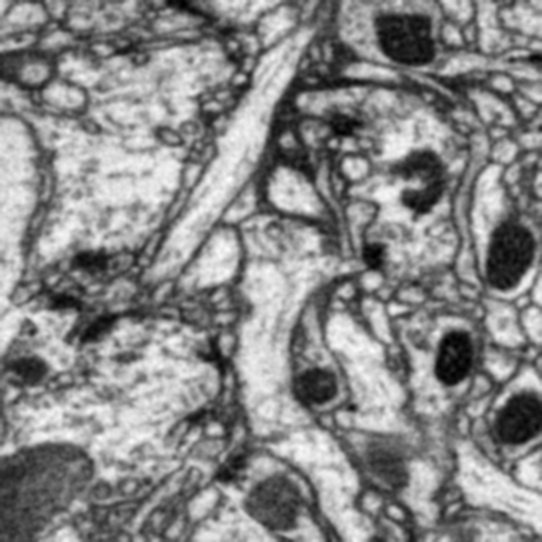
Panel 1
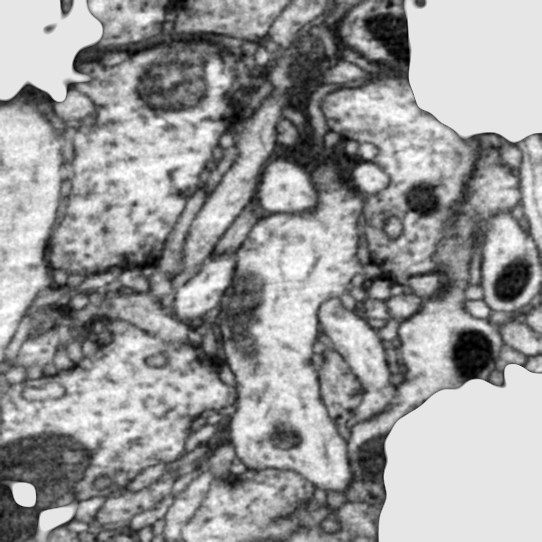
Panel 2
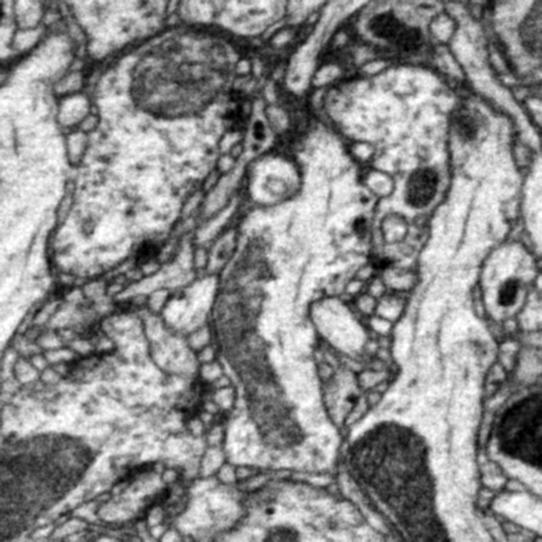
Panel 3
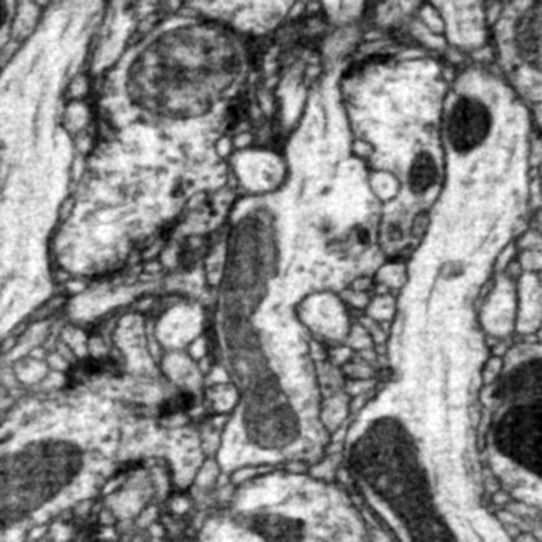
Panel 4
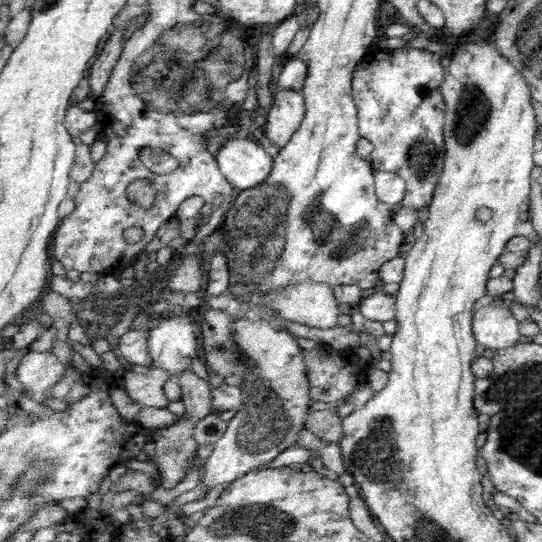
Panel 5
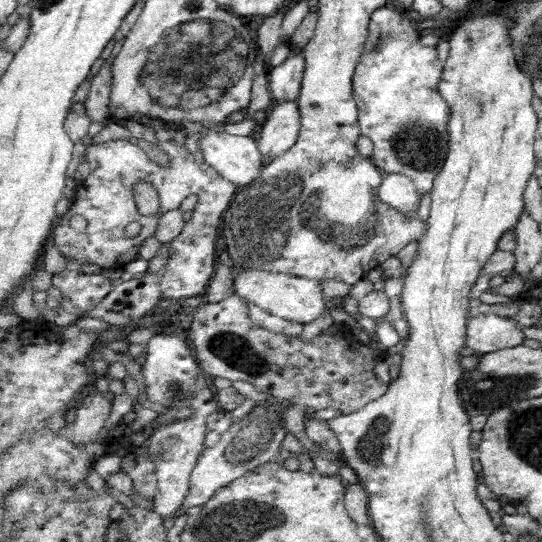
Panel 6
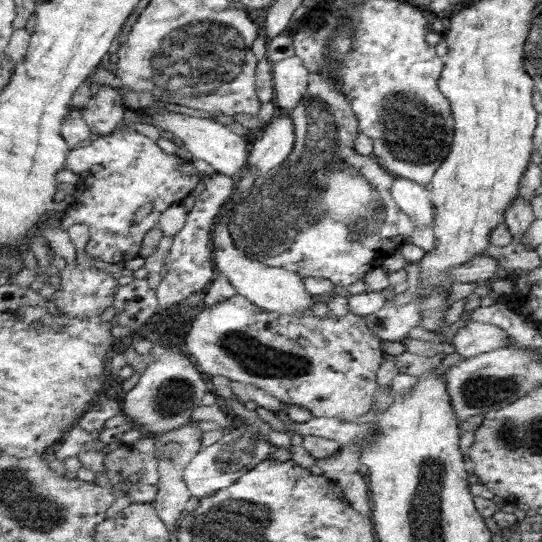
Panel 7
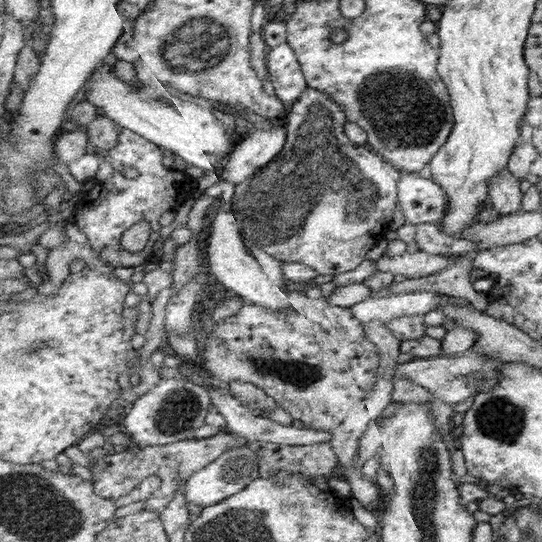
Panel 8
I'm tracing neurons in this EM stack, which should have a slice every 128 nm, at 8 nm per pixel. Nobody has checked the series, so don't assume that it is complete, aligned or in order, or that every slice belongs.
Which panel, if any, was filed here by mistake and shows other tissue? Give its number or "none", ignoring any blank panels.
none

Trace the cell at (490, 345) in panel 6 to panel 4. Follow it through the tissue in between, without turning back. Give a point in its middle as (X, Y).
(499, 313)

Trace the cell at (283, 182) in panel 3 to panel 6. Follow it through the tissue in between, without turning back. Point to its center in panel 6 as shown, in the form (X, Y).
(239, 159)

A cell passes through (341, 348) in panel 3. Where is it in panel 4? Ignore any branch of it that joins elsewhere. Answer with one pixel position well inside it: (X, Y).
(324, 312)

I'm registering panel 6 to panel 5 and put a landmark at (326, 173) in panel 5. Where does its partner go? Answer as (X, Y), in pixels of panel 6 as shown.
(326, 173)

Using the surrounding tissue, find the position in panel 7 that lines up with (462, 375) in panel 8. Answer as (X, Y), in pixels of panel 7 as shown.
(467, 384)

